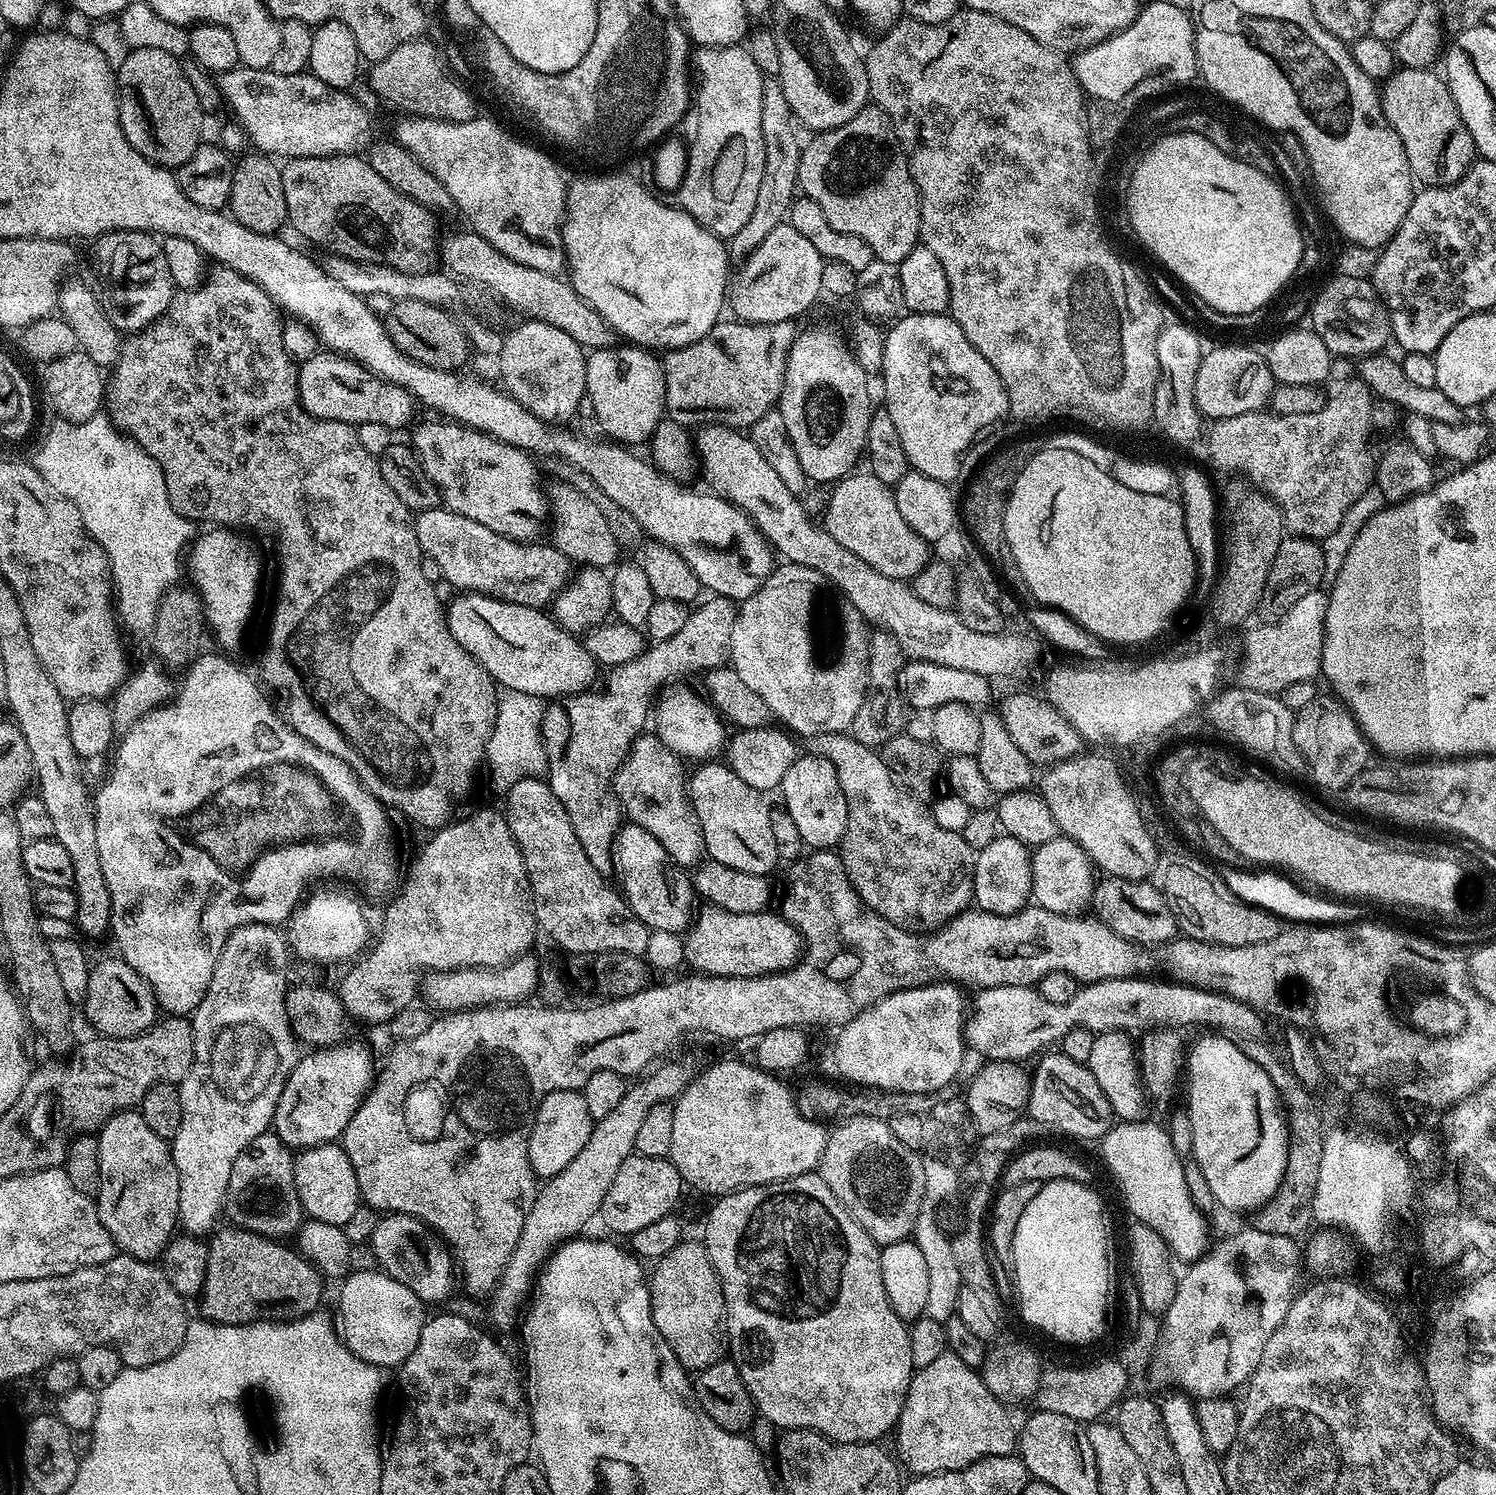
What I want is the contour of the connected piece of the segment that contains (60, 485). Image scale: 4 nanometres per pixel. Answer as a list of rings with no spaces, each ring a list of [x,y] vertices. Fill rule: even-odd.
[[[97,414],[80,424],[59,418],[53,421],[52,429],[45,434],[34,457],[38,474],[46,478],[48,485],[59,496],[65,496],[74,502],[74,506],[78,506],[78,514],[82,514],[88,535],[95,538],[98,546],[102,546],[108,559],[108,569],[112,571],[110,583],[114,589],[114,611],[123,631],[127,635],[129,632],[132,636],[151,637],[160,599],[177,583],[176,575],[180,572],[180,564],[182,568],[182,557],[193,539],[193,521],[174,510],[166,490],[166,478],[158,462],[150,458],[138,441],[121,431],[111,415]]]

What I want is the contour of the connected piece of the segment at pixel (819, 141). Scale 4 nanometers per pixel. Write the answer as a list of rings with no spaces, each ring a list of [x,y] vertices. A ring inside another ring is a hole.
[[[866,106],[850,122],[838,126],[829,132],[822,132],[811,137],[812,141],[803,145],[801,162],[798,166],[799,191],[809,196],[818,206],[822,206],[822,214],[834,230],[842,230],[842,234],[854,234],[854,238],[862,238],[866,246],[870,246],[873,257],[886,263],[900,265],[921,243],[920,192],[912,180],[908,156],[904,152],[891,118],[875,106]]]

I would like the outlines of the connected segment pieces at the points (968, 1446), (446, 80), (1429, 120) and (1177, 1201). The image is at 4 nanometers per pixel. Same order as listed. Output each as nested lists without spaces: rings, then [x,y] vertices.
[[[946,1351],[942,1354],[942,1358],[938,1358],[934,1362],[930,1362],[930,1366],[922,1366],[915,1369],[912,1381],[908,1387],[906,1394],[906,1402],[902,1406],[902,1414],[898,1418],[894,1429],[894,1437],[896,1436],[895,1455],[898,1457],[899,1463],[905,1469],[912,1471],[913,1477],[933,1476],[939,1472],[957,1472],[966,1466],[970,1466],[979,1460],[985,1460],[988,1456],[1011,1456],[1018,1448],[1018,1428],[1012,1425],[1012,1420],[1008,1417],[1009,1409],[998,1398],[994,1398],[994,1394],[990,1394],[990,1390],[986,1386],[983,1375],[977,1369],[966,1366],[966,1362],[962,1362],[962,1358],[958,1358],[954,1353]]]
[[[428,38],[411,40],[398,46],[398,50],[386,54],[386,58],[375,61],[369,68],[372,68],[366,72],[369,86],[386,103],[404,112],[400,114],[423,116],[430,120],[449,120],[451,124],[466,122],[477,115],[476,104],[472,101],[473,93],[463,83],[455,84],[456,80],[450,75],[441,53],[436,53],[435,46]]]
[[[1400,66],[1383,81],[1379,93],[1386,122],[1390,122],[1394,134],[1402,138],[1413,177],[1430,188],[1458,182],[1478,153],[1470,130],[1466,130],[1466,122],[1462,122],[1452,91],[1448,89],[1447,79],[1436,70]]]
[[[1145,1118],[1135,1122],[1116,1122],[1102,1138],[1104,1164],[1120,1183],[1120,1192],[1135,1219],[1149,1224],[1168,1243],[1173,1257],[1191,1262],[1200,1259],[1209,1247],[1205,1215],[1197,1211],[1183,1178],[1185,1161],[1174,1150],[1165,1125],[1151,1124]]]

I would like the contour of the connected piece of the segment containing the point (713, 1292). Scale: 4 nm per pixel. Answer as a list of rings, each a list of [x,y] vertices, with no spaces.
[[[699,1239],[681,1240],[670,1254],[655,1261],[650,1272],[652,1317],[664,1341],[674,1350],[682,1366],[701,1370],[721,1359],[722,1325],[726,1320],[724,1295],[718,1274]]]

